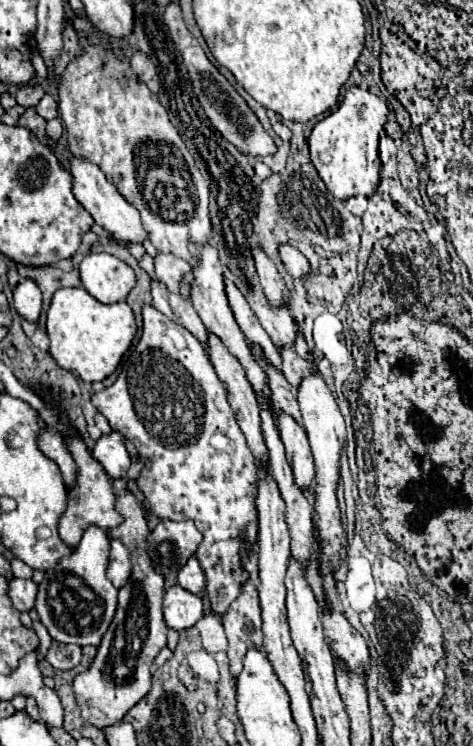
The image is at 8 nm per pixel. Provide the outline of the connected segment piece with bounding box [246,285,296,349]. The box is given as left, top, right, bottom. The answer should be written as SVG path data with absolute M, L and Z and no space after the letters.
M254 285L248 293L248 303L252 311L256 311L256 317L260 319L262 327L270 335L276 347L294 347L296 331L294 331L294 321L290 317L288 307L272 307L268 299L264 299L264 293L260 291L258 285Z

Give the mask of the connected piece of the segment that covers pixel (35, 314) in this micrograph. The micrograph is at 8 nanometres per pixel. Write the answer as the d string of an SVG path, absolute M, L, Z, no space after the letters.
M22 279L14 287L14 309L30 323L38 323L42 313L42 293L32 279Z

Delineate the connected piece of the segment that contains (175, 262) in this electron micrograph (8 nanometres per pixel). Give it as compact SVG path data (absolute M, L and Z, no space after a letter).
M164 253L156 257L154 265L156 265L156 279L164 283L172 293L180 293L182 277L192 271L192 267L184 259L174 255L164 255Z

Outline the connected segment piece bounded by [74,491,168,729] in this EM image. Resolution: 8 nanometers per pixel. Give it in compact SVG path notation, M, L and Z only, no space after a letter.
M130 491L116 497L116 511L124 517L124 521L116 529L110 529L108 535L112 539L120 539L128 547L132 577L118 593L116 615L98 645L92 665L88 671L74 677L74 695L82 709L82 717L98 729L122 721L122 717L150 691L150 665L166 645L168 631L162 617L164 577L154 571L146 553L146 537L150 529L146 525L144 511Z

